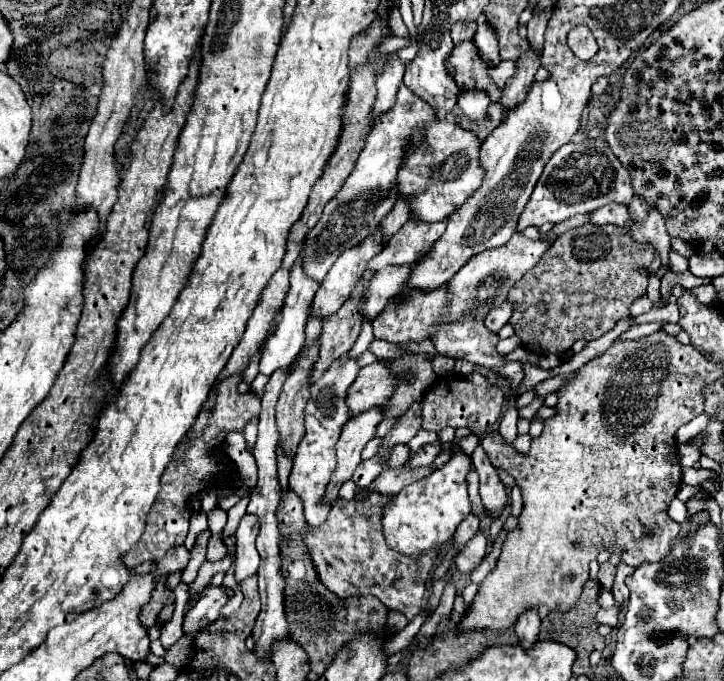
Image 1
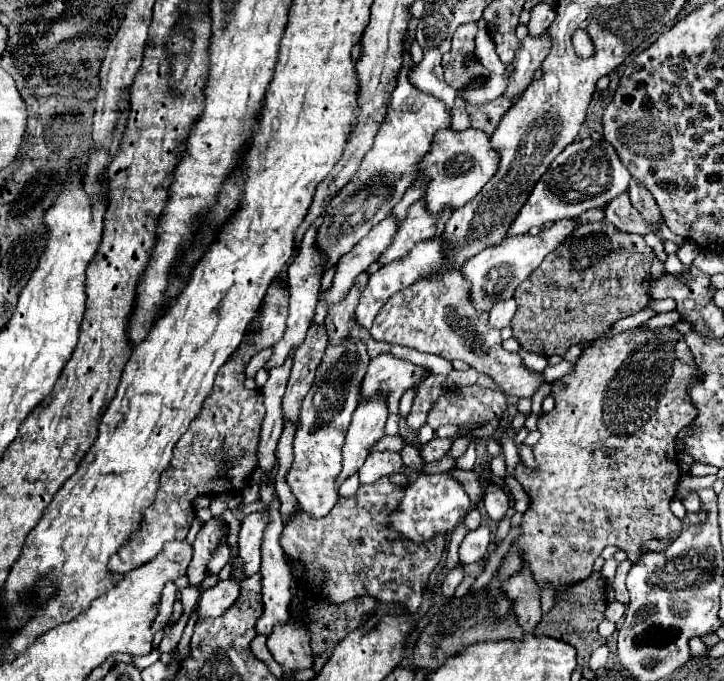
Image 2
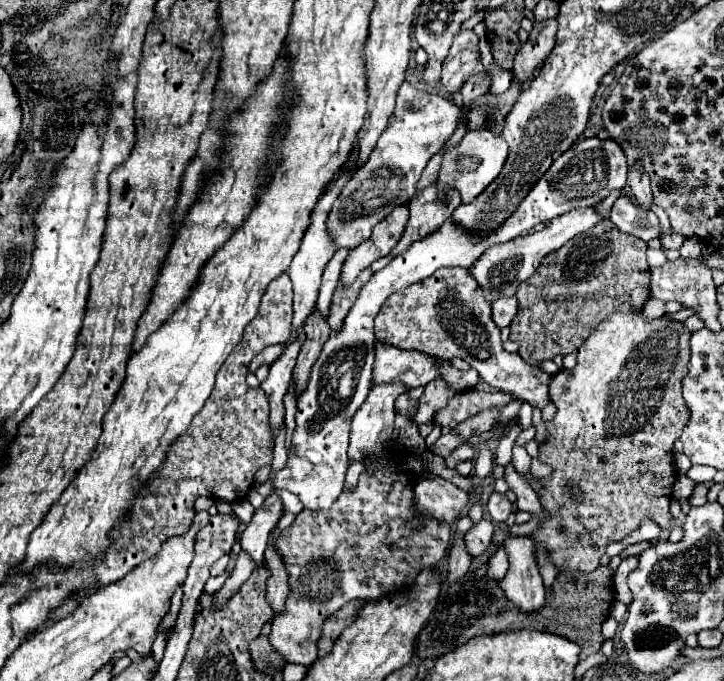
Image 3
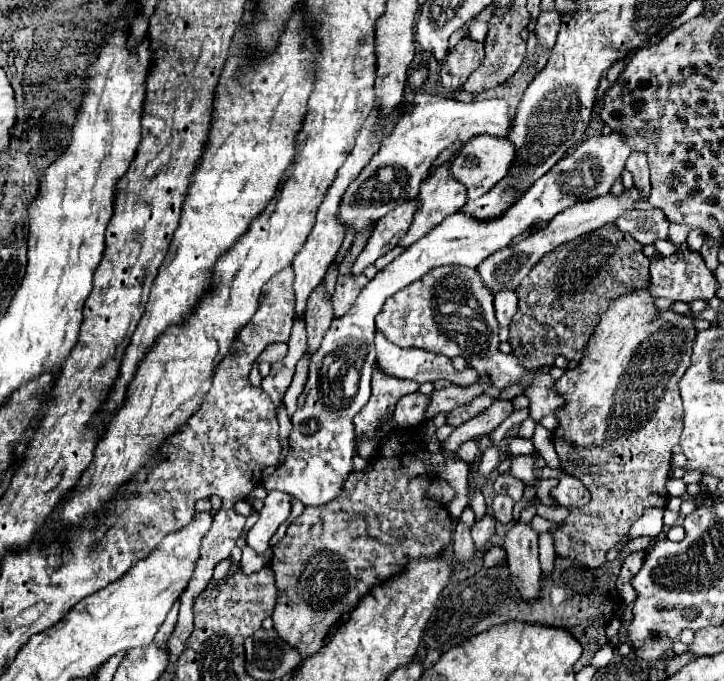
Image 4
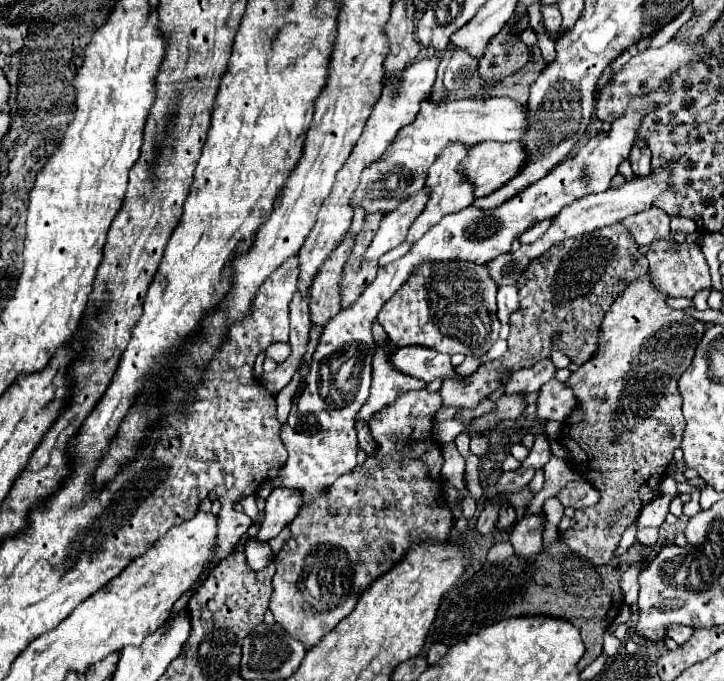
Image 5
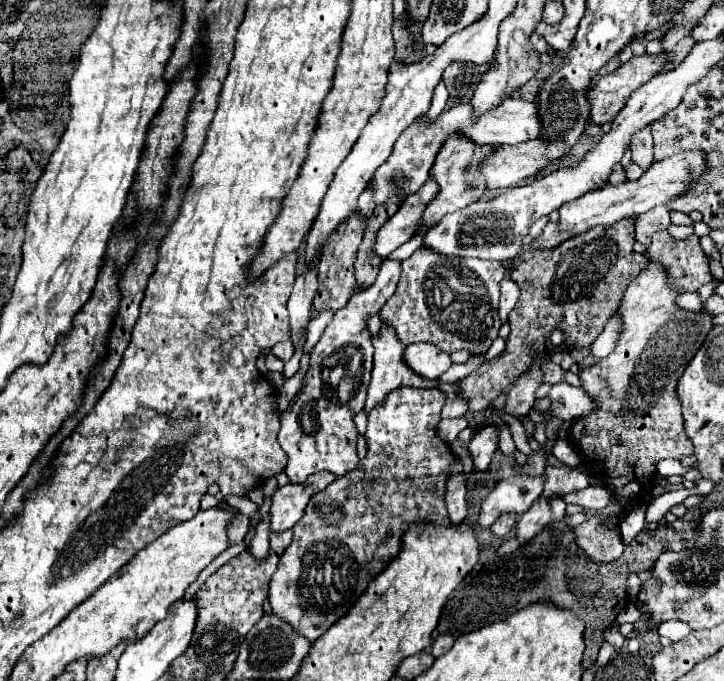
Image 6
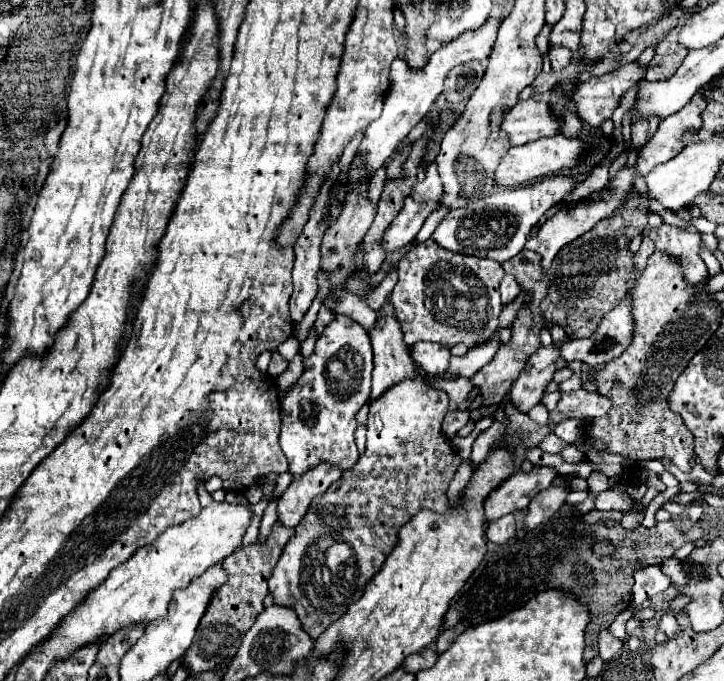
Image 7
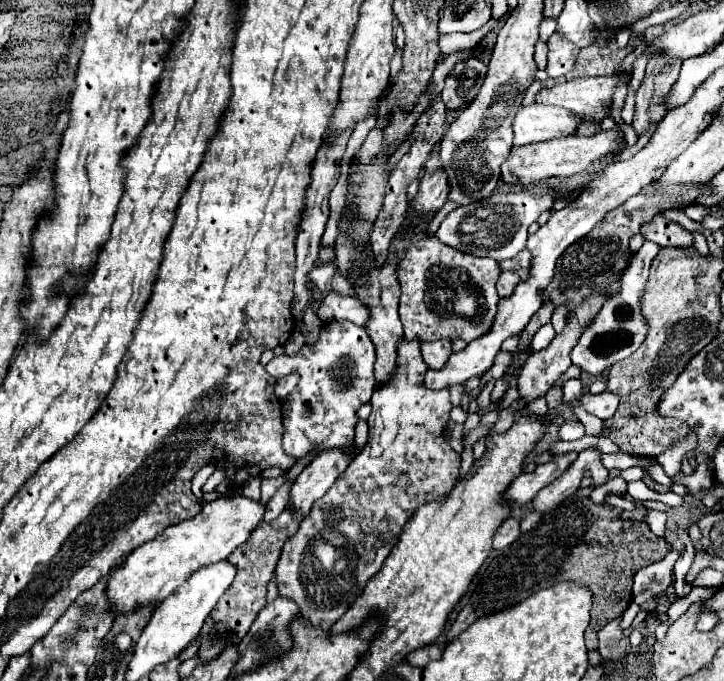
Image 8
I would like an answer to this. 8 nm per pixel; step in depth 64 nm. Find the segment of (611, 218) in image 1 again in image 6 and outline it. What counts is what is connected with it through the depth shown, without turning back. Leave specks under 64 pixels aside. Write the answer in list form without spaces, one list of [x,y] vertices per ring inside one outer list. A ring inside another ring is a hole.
[[[656,206],[636,218],[636,240],[644,244],[646,248],[650,246],[650,236],[656,230],[666,230],[670,226],[670,214],[666,206]]]

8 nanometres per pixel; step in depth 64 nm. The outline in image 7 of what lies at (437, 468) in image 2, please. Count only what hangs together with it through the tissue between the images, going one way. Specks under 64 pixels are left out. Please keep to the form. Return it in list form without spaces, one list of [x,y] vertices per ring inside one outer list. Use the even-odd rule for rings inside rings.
[[[494,422],[488,430],[478,434],[478,438],[474,440],[474,446],[472,446],[472,464],[474,466],[480,466],[486,460],[492,444],[504,436],[504,430],[506,430],[506,426],[502,422]]]

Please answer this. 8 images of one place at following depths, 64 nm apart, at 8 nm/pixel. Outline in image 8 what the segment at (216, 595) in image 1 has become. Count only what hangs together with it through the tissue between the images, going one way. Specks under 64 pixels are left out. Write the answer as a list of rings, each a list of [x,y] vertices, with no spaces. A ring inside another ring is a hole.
[[[294,480],[284,482],[284,484],[280,486],[280,490],[278,490],[270,500],[268,500],[264,522],[268,522],[268,520],[272,522],[272,520],[276,520],[276,518],[284,512],[286,504],[288,504],[288,498],[290,498],[290,488],[292,488],[292,484],[294,484]]]

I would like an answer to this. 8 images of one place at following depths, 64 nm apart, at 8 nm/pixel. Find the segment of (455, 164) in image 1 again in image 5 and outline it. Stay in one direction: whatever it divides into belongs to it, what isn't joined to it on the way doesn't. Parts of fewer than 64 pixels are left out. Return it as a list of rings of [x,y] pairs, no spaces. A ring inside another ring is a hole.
[[[482,142],[472,146],[472,156],[464,160],[462,174],[476,184],[476,198],[502,188],[524,168],[528,152],[520,142]]]

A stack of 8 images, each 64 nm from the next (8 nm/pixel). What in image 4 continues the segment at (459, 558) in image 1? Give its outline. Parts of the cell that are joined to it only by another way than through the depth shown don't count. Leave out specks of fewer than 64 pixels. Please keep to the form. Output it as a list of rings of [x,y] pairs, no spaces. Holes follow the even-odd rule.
[[[486,514],[482,520],[476,520],[476,524],[472,526],[472,540],[476,546],[484,546],[488,542],[488,538],[494,534],[494,526],[496,526],[496,520]]]

